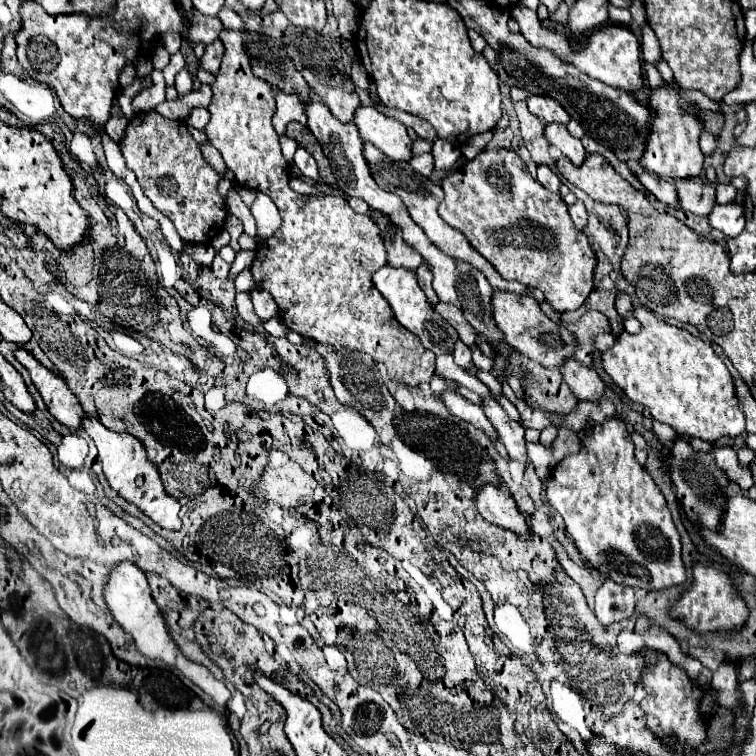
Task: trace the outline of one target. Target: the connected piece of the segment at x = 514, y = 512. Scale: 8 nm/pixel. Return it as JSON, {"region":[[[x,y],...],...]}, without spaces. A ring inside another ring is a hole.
{"region":[[[484,486],[476,494],[476,508],[480,516],[500,528],[508,528],[510,532],[516,532],[518,536],[528,538],[530,528],[522,512],[516,508],[516,502],[512,500],[512,494],[508,488],[496,488],[496,486]]]}

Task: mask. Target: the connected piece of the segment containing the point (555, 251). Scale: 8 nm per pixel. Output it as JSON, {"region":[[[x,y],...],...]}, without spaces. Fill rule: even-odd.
{"region":[[[506,148],[484,150],[472,162],[466,162],[460,170],[450,172],[442,180],[446,198],[442,200],[438,214],[454,228],[458,228],[468,242],[504,276],[506,280],[522,282],[528,288],[544,292],[548,304],[558,312],[578,310],[594,288],[596,256],[588,244],[586,234],[578,232],[568,214],[568,204],[560,194],[548,192],[538,180],[534,180],[524,160]]]}

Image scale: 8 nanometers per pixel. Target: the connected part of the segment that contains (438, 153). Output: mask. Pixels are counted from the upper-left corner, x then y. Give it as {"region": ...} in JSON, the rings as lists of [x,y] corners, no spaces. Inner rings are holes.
{"region":[[[440,138],[434,142],[432,154],[434,154],[434,160],[436,160],[436,170],[450,170],[460,160],[460,150],[454,148],[452,144],[440,140]]]}

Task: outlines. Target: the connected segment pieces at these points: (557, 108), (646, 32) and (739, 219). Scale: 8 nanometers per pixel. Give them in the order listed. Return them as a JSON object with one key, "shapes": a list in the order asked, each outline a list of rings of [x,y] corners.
{"shapes":[[[[532,94],[528,98],[528,110],[542,118],[544,122],[556,122],[556,124],[568,124],[570,116],[568,112],[550,96],[540,96],[540,94]]],[[[648,24],[642,28],[642,58],[644,58],[644,62],[648,62],[652,66],[658,66],[658,62],[662,60],[658,38]]],[[[736,202],[716,204],[708,220],[712,228],[720,230],[726,238],[732,238],[732,236],[738,236],[738,232],[742,232],[744,228],[744,210]]]]}

